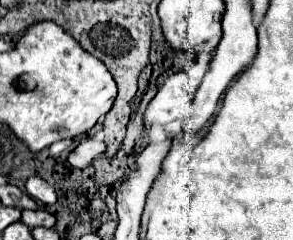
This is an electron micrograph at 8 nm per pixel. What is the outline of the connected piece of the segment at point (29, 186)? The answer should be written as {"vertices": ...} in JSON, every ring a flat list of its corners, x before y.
{"vertices":[[29,177,29,181,25,181,25,189,33,199,37,199,45,205,53,205,57,201,55,189,47,181,43,181,41,177]]}

